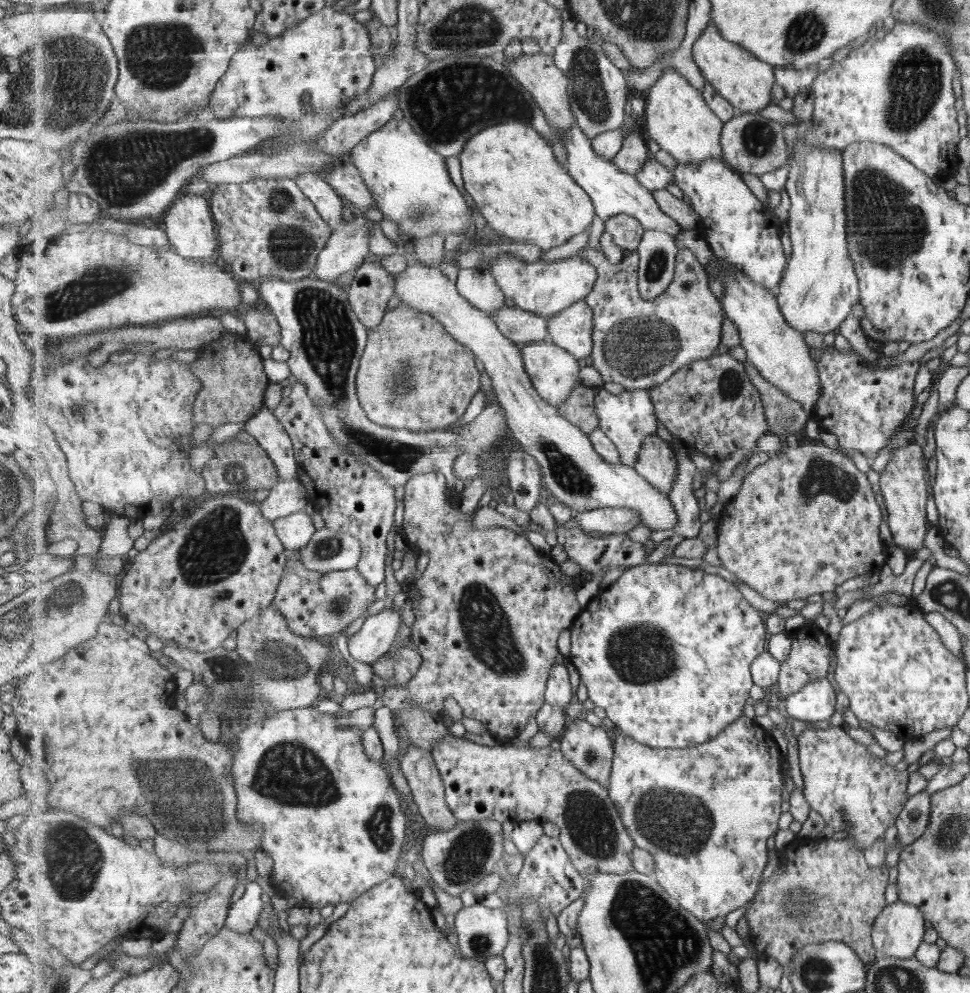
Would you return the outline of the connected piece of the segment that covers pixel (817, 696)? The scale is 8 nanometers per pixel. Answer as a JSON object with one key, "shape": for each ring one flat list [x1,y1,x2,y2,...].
{"shape":[[827,678,811,680,799,692,790,694,780,705,789,719,803,722,829,721,835,714,838,695]]}

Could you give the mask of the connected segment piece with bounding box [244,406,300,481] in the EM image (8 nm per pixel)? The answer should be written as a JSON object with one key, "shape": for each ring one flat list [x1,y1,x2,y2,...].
{"shape":[[264,406,253,418,245,422,244,429,267,450,283,480,299,478,300,468,294,442,286,428,274,415,274,409]]}

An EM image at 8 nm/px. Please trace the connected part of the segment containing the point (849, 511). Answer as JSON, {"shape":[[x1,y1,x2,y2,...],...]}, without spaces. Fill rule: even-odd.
{"shape":[[818,441,810,445,798,445,798,447,784,447,778,453,770,456,770,458,761,466,752,470,745,476,743,484,736,496,724,507,721,513,722,521,719,525,719,536,717,547,722,566,728,571,736,575,736,577,746,583,753,591,756,591,761,597,775,602,787,602,787,600,797,600,797,598,807,598,813,594,821,594,825,592,827,595,834,595,837,586,841,586,843,582,863,574,878,573,879,568,886,564,885,558,887,554,883,552,883,544,879,540,879,524,881,524,881,512,877,506,877,498,875,491,867,474,861,472,855,462,848,458,840,449,829,444,821,445]]}

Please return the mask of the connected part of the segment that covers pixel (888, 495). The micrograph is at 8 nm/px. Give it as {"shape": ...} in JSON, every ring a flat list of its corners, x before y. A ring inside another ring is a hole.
{"shape":[[917,444,892,449,892,456,880,472,878,488,886,506,887,526,892,536,892,546,905,550,919,550,925,536,925,474,926,460]]}

